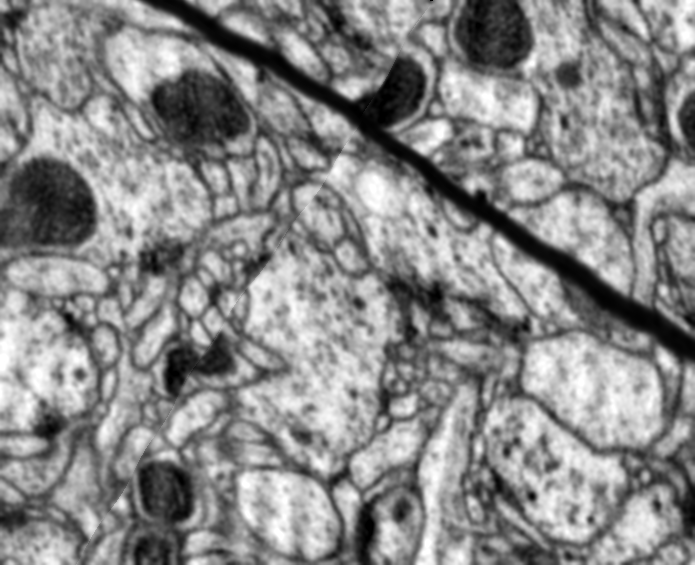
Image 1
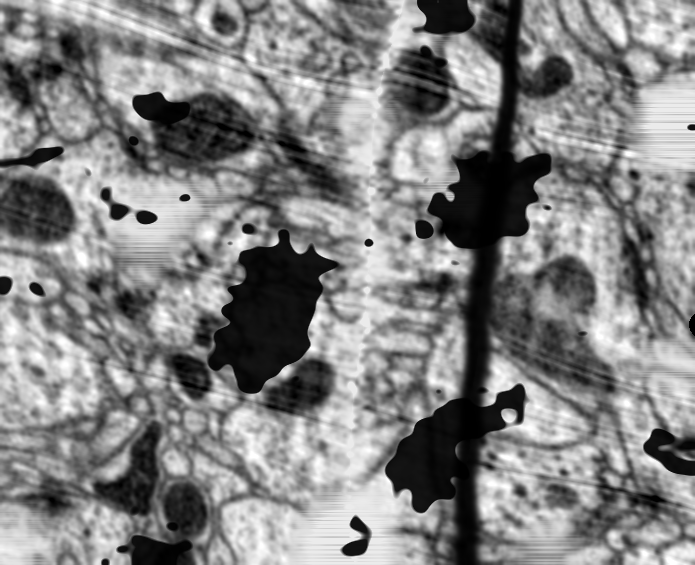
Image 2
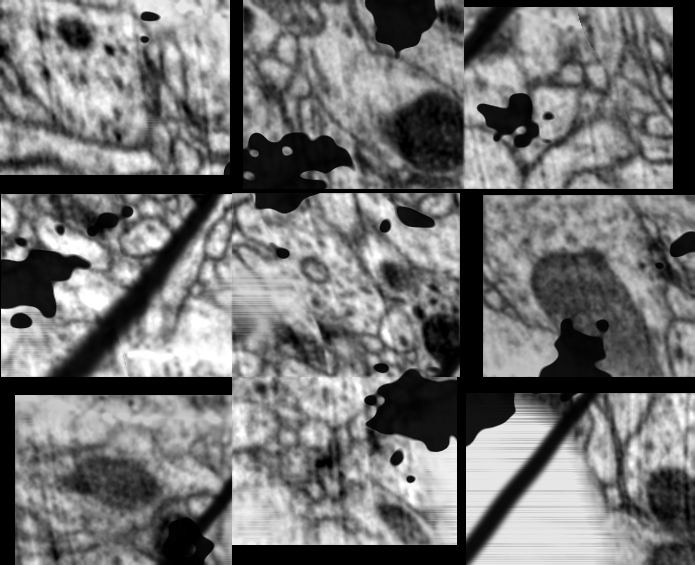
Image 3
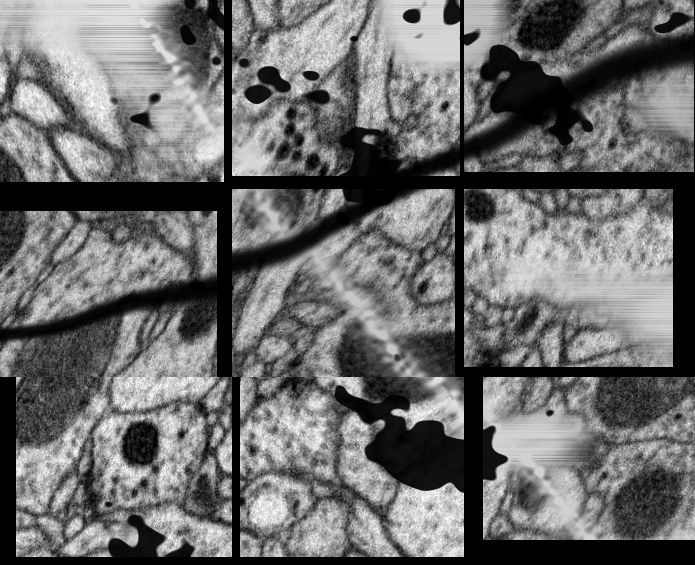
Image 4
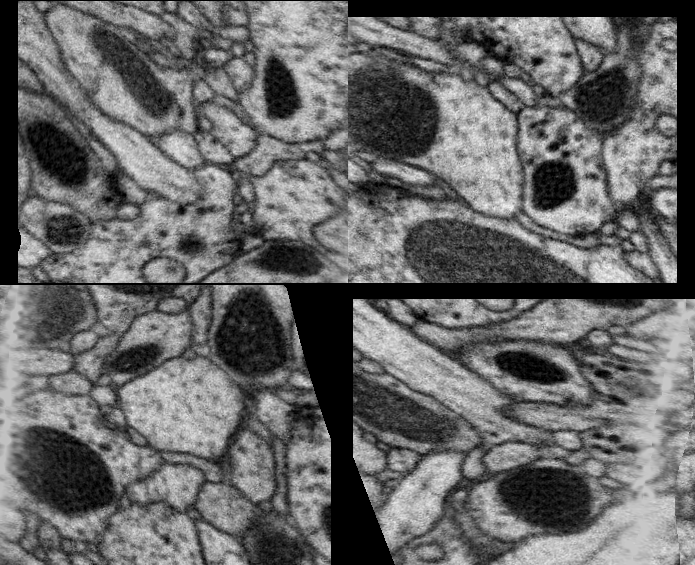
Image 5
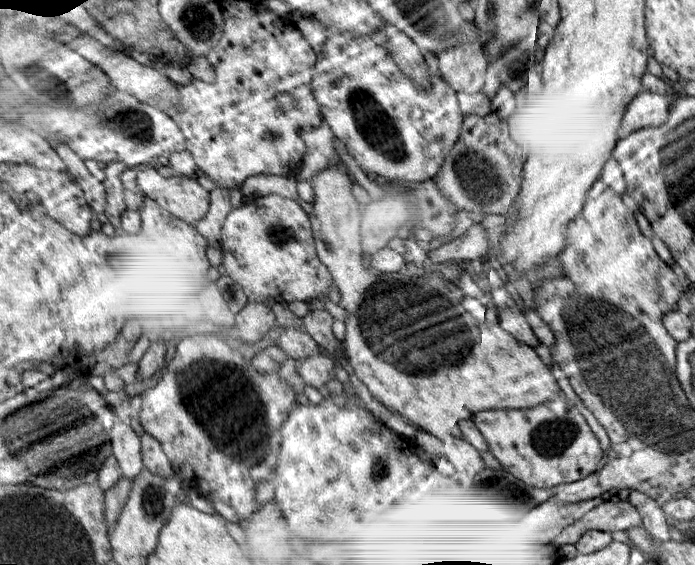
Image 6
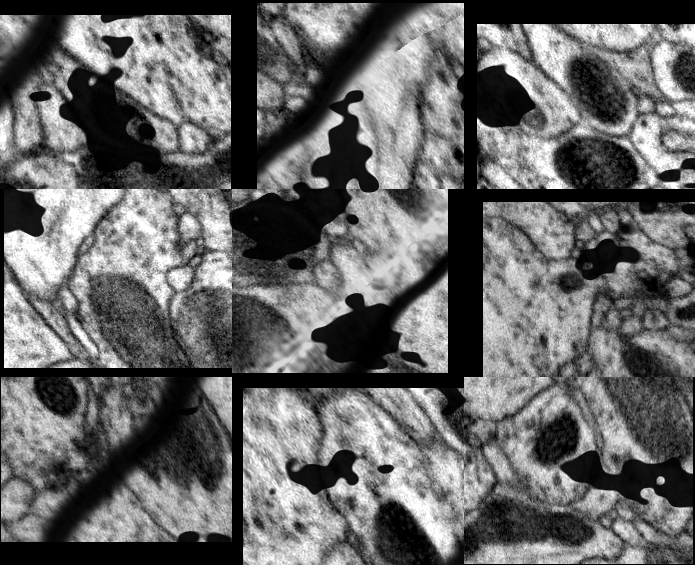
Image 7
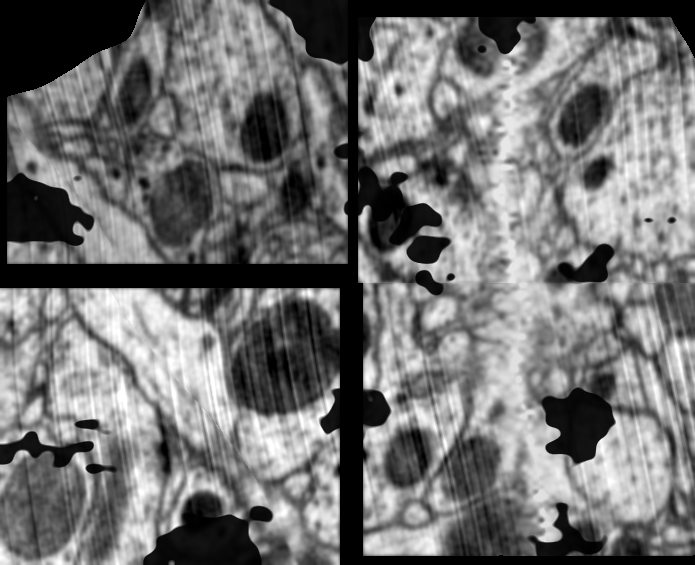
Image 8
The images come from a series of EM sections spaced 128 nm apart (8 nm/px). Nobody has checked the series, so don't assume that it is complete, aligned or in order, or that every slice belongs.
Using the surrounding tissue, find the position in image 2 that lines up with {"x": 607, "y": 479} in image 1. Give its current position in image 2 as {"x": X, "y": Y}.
{"x": 561, "y": 476}

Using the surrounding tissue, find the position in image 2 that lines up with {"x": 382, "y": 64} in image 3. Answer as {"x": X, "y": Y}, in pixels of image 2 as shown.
{"x": 146, "y": 65}

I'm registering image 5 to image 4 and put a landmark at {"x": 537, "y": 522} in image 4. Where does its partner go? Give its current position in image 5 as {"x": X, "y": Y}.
{"x": 198, "y": 329}

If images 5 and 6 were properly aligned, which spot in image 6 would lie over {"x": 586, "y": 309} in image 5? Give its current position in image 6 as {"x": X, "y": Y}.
{"x": 335, "y": 196}

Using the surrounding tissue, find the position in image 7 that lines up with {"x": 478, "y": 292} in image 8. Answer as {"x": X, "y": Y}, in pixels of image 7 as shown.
{"x": 23, "y": 516}

